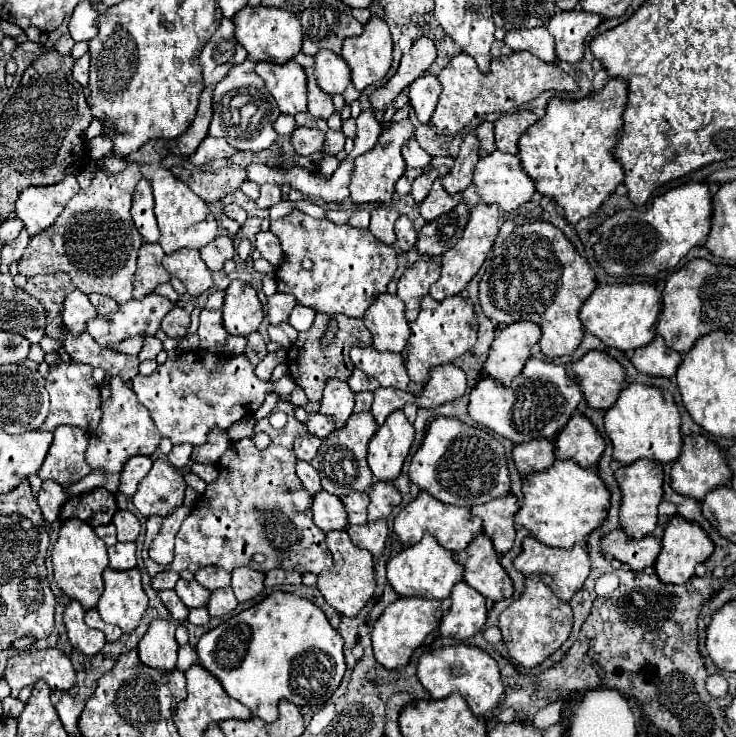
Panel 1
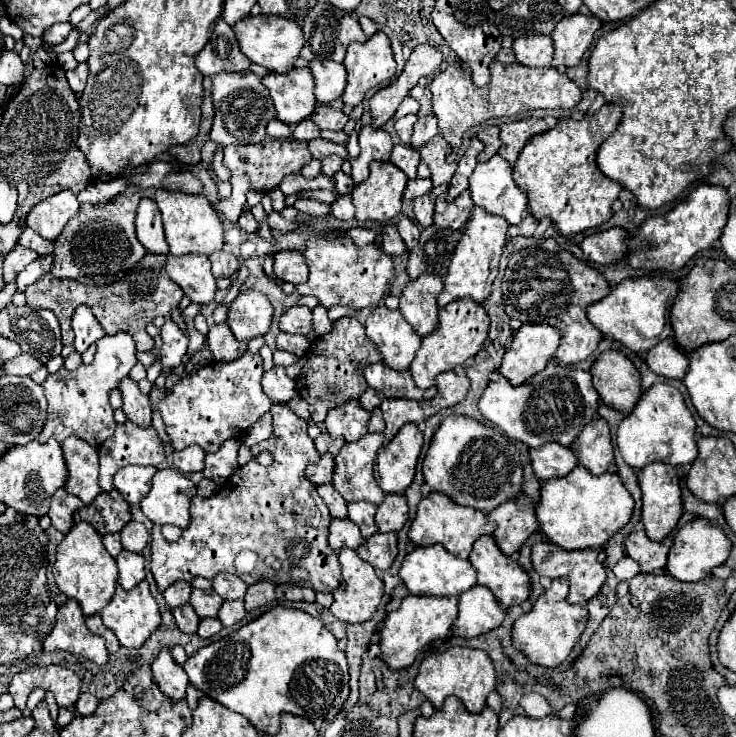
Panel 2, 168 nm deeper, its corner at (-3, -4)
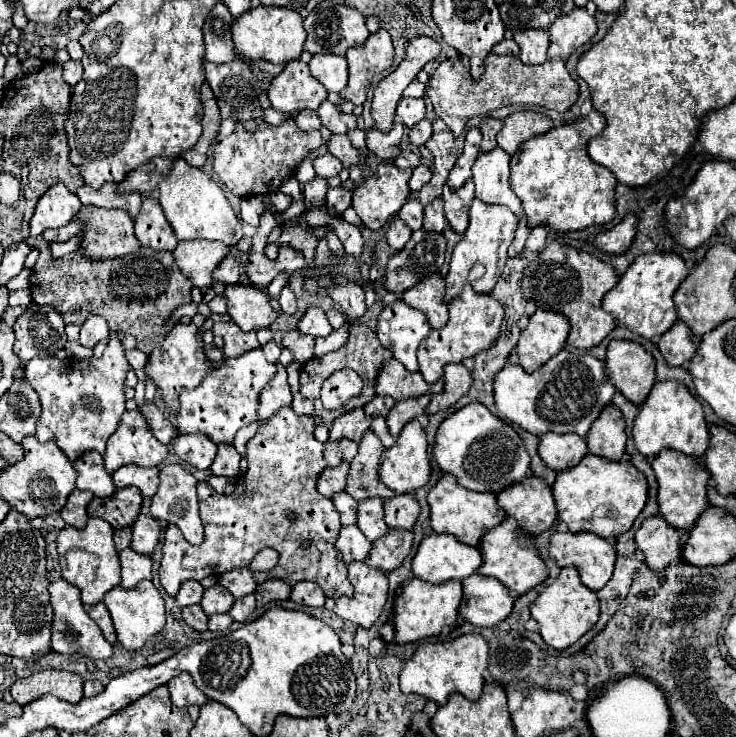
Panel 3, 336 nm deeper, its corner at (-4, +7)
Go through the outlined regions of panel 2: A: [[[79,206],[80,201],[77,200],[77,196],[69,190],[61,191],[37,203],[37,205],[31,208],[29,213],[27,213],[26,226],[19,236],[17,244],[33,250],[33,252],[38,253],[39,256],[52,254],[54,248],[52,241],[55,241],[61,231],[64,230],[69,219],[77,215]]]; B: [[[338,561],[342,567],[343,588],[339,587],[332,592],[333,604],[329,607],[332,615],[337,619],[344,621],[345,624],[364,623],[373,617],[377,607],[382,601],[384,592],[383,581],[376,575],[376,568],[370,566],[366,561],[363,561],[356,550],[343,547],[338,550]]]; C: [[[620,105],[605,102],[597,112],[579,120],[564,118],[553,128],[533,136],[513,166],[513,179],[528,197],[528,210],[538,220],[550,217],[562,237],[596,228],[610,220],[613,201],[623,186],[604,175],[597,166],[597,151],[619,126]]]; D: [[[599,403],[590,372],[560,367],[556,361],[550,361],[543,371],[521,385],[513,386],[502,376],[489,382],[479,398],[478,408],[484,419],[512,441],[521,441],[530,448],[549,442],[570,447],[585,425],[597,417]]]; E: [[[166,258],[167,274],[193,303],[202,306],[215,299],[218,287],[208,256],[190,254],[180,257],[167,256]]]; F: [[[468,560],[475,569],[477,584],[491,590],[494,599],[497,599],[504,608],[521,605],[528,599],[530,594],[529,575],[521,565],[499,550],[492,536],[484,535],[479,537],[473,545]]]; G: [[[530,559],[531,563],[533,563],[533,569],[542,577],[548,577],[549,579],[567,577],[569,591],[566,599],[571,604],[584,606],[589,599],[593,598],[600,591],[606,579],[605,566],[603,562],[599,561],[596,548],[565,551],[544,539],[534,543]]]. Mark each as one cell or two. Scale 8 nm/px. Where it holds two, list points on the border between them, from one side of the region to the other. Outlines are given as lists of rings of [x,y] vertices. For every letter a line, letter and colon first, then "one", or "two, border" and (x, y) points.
A: two, border (26, 226), (29, 226), (42, 238), (51, 242)
B: one
C: one
D: one
E: one
F: one
G: one

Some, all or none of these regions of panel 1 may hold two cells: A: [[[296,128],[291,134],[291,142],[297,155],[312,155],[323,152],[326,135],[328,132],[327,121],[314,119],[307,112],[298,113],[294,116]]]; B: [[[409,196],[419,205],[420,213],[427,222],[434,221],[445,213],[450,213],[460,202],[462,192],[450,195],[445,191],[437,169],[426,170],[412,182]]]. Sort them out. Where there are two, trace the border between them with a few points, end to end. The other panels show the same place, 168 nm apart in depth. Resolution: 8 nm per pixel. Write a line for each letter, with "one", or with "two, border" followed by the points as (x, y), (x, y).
A: two, border (296, 128), (299, 126), (314, 127), (324, 133)
B: two, border (438, 177), (433, 182), (431, 189), (420, 205)

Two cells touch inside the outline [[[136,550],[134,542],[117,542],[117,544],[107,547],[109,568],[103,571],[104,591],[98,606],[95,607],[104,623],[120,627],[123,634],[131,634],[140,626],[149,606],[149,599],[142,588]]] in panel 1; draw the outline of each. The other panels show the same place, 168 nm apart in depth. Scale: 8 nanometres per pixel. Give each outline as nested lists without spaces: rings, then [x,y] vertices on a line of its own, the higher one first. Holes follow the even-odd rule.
[[[117,542],[117,544],[107,547],[109,568],[114,571],[128,571],[139,567],[136,550],[134,542]]]
[[[139,567],[128,571],[103,571],[104,591],[98,610],[104,623],[120,627],[123,634],[131,634],[140,626],[148,609]]]

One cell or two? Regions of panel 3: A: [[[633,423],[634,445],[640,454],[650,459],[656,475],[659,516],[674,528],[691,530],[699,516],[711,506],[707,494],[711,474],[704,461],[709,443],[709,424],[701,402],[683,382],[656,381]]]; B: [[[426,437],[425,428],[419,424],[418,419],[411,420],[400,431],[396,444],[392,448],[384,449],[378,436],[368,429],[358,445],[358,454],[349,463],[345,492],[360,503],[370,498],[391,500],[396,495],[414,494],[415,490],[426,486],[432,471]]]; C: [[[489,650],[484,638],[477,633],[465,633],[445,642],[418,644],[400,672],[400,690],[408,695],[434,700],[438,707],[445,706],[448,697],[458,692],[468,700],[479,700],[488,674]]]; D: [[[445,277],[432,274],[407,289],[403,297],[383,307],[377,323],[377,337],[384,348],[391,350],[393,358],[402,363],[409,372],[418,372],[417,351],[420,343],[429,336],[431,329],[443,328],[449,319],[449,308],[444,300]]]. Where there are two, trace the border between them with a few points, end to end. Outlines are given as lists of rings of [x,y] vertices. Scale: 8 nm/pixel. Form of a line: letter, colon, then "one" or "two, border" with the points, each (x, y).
A: two, border (703, 458), (686, 455), (675, 449), (663, 448), (650, 460)
B: two, border (385, 449), (382, 452), (377, 473), (379, 479), (397, 494)
C: one
D: two, border (400, 299), (410, 307), (421, 311), (431, 328)

